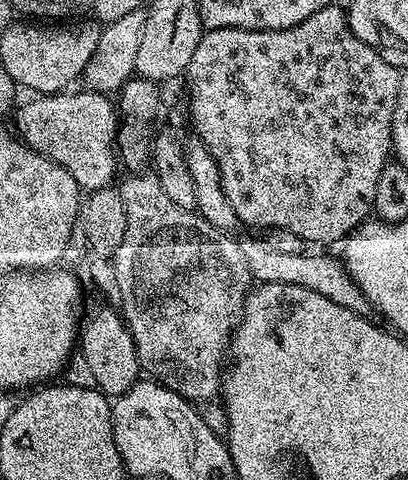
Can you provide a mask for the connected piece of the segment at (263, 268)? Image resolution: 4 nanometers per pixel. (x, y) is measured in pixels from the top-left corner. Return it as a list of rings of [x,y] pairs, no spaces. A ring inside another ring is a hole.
[[[259,237],[237,239],[240,252],[244,254],[244,260],[248,263],[251,279],[261,284],[296,284],[296,288],[312,288],[312,292],[320,292],[327,300],[348,308],[357,314],[369,315],[372,307],[364,292],[350,278],[346,271],[345,261],[341,257],[333,258],[330,254],[311,254],[305,252],[302,255],[292,256],[289,253],[278,253],[277,250],[268,248],[266,242]]]

